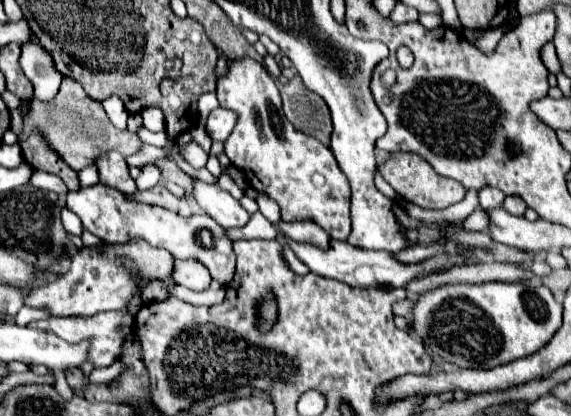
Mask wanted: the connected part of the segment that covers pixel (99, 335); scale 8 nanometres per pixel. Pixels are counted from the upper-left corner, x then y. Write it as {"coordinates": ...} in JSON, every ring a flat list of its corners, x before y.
{"coordinates":[[124,310,118,312,98,312,92,316,50,316,46,320,38,320,38,322,30,322,30,328,40,328,40,330,52,330,54,334,62,336,62,338,70,338,72,342,80,342,82,338,90,338,92,346,90,346,90,354,88,360,100,368,100,366,110,366,112,362,116,362,122,354,122,336,118,332,118,328,122,324,132,326,132,316,124,314]]}

